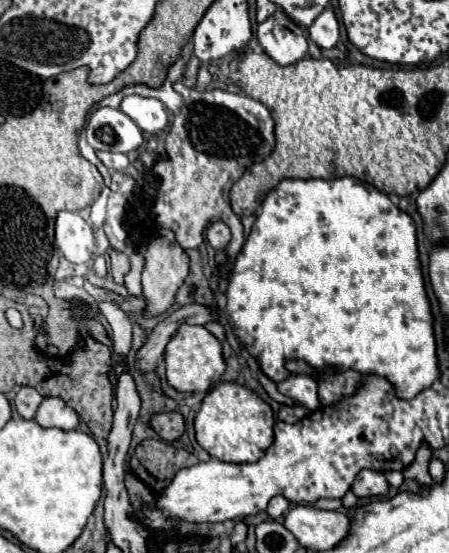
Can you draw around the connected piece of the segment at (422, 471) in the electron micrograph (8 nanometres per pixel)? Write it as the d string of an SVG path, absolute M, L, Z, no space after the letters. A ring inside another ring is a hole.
M421 447L419 451L417 451L417 457L415 457L415 461L407 467L407 469L403 469L403 477L405 479L413 479L413 481L417 481L419 485L423 485L423 487L433 487L433 479L431 479L431 475L429 475L429 461L431 461L431 449L429 447Z

